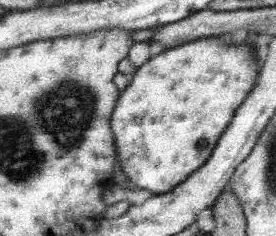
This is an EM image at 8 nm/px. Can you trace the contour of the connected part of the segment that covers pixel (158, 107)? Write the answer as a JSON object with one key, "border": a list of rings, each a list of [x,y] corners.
{"border":[[[217,37],[174,47],[136,69],[111,122],[118,160],[131,188],[165,195],[203,167],[259,76],[260,65],[249,44],[226,44]]]}

